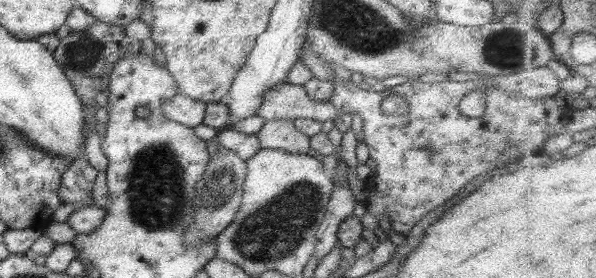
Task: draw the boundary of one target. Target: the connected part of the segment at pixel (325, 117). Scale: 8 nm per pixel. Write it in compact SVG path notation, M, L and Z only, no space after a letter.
M276 83L261 92L255 115L266 120L289 120L309 118L330 125L340 112L328 100L314 101L305 93L303 85Z

